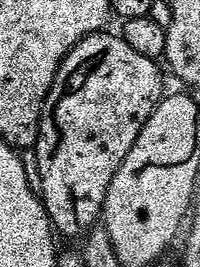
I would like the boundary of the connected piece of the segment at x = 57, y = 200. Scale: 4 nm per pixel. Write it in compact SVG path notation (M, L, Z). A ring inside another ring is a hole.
M96 34L80 40L79 45L63 59L63 65L59 67L59 73L55 75L51 93L47 96L47 101L43 104L43 117L39 123L39 142L33 149L35 160L39 163L39 180L37 176L37 188L41 193L41 199L47 211L47 216L51 219L51 227L60 237L86 237L87 233L100 223L103 207L107 201L107 191L113 182L113 178L117 174L117 170L121 170L121 166L125 162L129 150L133 150L133 146L137 142L141 130L147 124L147 119L155 113L155 108L159 105L159 101L164 99L165 96L165 91L163 92L163 76L159 73L160 65L156 63L156 61L145 58L141 54L137 54L137 50L133 50L133 46L129 46L123 41L122 35L107 35L108 34Z

